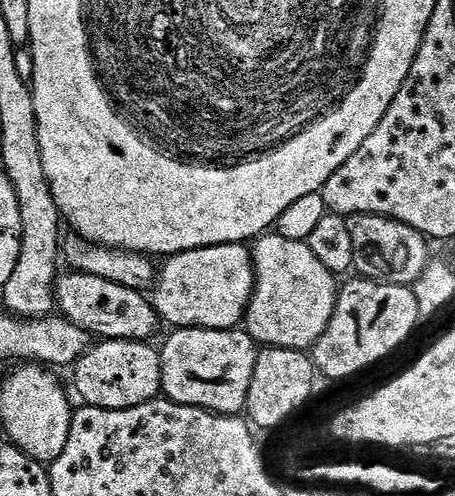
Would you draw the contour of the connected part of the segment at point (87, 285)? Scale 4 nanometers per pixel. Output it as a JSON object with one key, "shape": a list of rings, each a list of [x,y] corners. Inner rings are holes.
{"shape":[[[79,271],[59,274],[56,284],[56,307],[62,318],[72,321],[72,325],[80,325],[80,329],[102,341],[150,341],[153,340],[158,327],[160,328],[158,311],[143,292],[124,289],[124,285],[115,285],[112,281],[104,281],[104,277],[92,277]]]}

